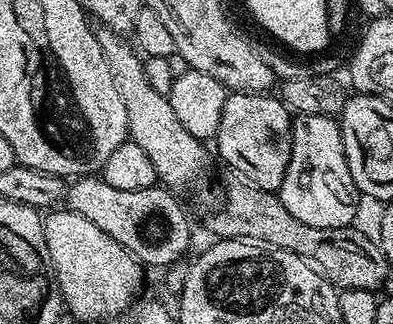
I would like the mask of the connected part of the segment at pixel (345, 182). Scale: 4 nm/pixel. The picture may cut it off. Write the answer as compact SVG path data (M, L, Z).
M296 114L291 131L291 163L283 175L279 190L283 207L316 229L344 229L354 224L359 194L347 171L347 155L343 155L343 135L337 117Z

